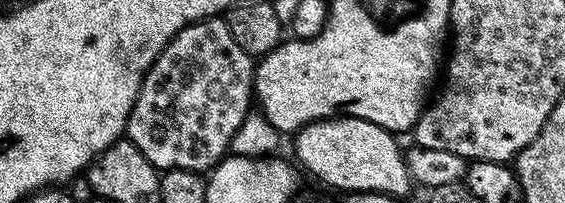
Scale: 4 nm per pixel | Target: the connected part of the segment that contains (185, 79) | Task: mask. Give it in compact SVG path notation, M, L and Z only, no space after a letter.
M207 18L177 32L142 80L140 94L130 111L125 135L159 170L192 170L209 173L230 152L230 143L240 122L252 111L255 61L240 50L228 34L225 19Z

